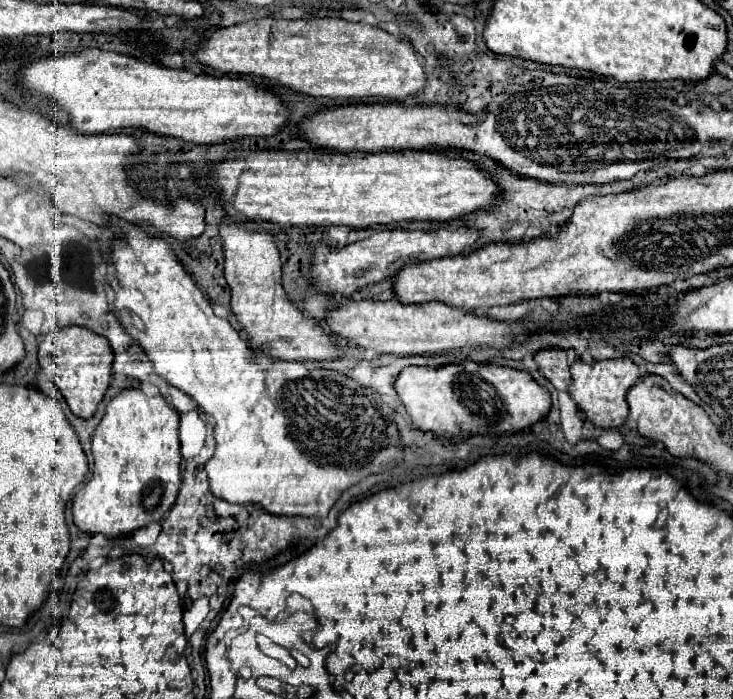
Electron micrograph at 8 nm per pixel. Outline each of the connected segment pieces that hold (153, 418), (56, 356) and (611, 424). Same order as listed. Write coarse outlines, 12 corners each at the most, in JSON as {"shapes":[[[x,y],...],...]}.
{"shapes":[[[123,390],[91,438],[79,530],[159,522],[181,484],[179,416]],[[45,336],[39,364],[71,412],[91,418],[113,366],[105,336]],[[631,358],[571,366],[571,398],[601,428],[621,428],[627,392],[647,372]]]}

